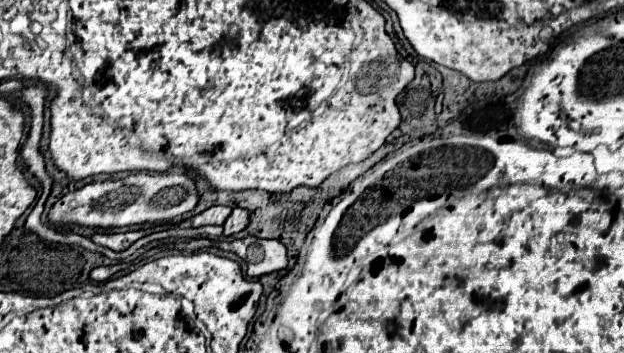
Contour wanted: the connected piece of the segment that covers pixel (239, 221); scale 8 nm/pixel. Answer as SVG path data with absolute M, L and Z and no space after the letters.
M240 207L232 209L228 221L224 223L224 235L234 235L234 233L242 231L242 229L248 225L248 217L250 217L250 215L248 215L246 209L240 209Z

